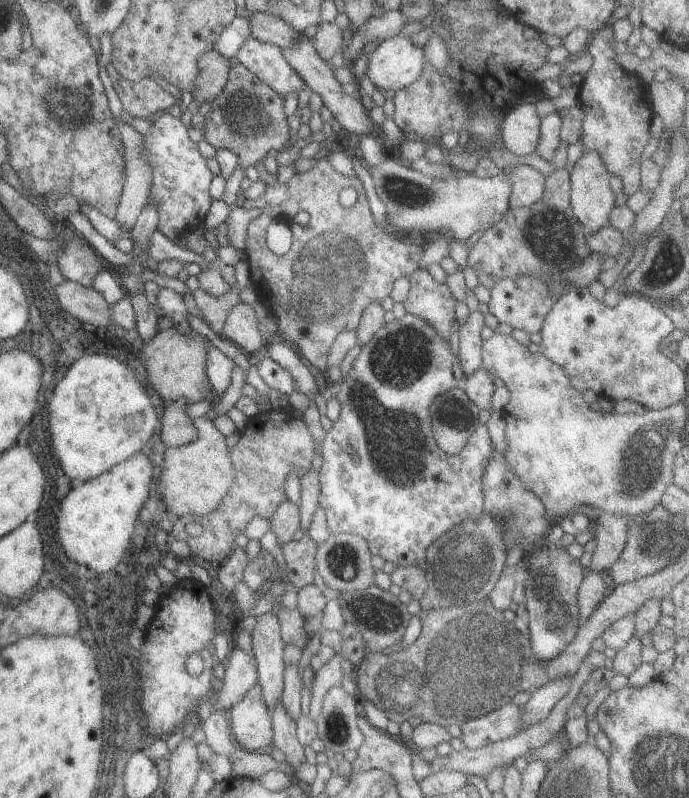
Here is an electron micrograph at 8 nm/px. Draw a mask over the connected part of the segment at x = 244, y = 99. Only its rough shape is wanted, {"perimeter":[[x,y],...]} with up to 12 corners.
{"perimeter":[[231,65],[199,129],[244,170],[292,138],[283,99]]}

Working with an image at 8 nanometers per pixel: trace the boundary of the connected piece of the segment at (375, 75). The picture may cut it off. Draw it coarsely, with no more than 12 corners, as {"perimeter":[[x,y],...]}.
{"perimeter":[[397,34],[378,40],[364,74],[388,95],[413,82],[422,48]]}

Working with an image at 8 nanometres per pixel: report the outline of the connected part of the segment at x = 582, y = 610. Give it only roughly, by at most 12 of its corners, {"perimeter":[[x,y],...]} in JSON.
{"perimeter":[[585,570],[576,590],[582,622],[601,602],[603,574]]}

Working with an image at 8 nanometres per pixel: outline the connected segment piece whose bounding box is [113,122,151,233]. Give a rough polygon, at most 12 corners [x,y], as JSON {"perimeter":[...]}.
{"perimeter":[[117,122],[124,181],[113,219],[125,233],[147,204],[142,134]]}

